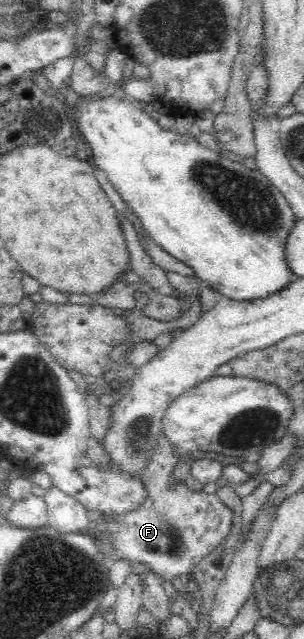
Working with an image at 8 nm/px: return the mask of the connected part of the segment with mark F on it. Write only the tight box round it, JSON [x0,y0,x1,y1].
[91,433,232,580]

